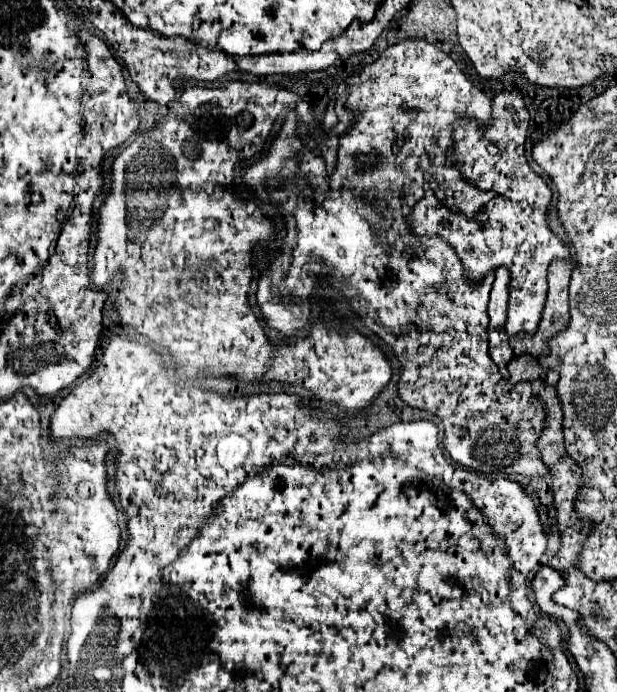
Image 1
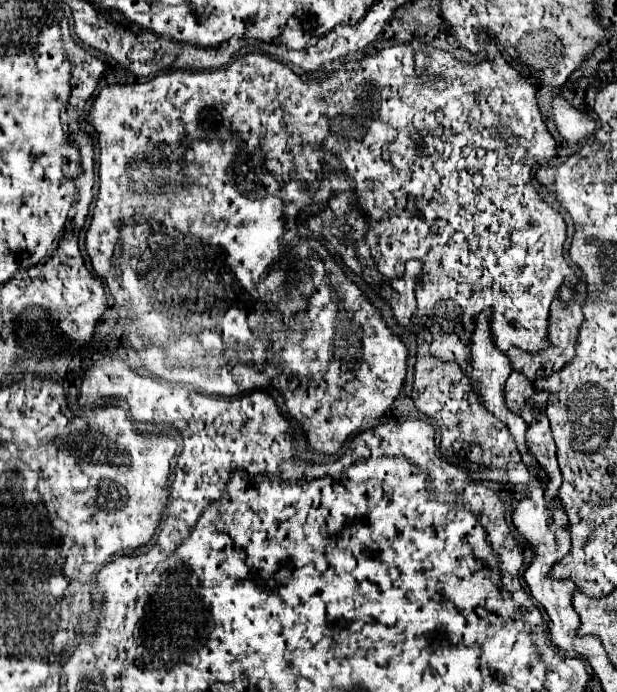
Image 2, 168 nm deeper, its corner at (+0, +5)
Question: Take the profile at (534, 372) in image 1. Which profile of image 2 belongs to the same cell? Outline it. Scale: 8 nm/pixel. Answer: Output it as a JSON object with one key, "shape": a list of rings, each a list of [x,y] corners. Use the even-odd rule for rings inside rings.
{"shape":[[[517,370],[511,372],[511,376],[507,380],[507,388],[505,388],[505,400],[507,400],[509,410],[523,416],[527,424],[531,424],[535,420],[531,398],[537,396],[537,392],[547,392],[547,390],[537,390],[533,386],[533,382],[527,380],[525,374],[521,374]]]}

